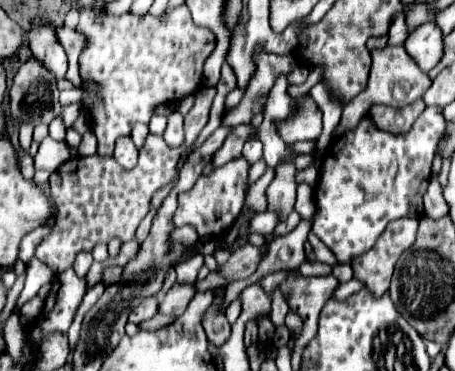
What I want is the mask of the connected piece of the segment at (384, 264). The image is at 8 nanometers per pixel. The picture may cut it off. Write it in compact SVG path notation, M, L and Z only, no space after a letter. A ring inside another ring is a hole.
M396 219L394 223L388 223L378 243L370 251L354 259L354 279L366 283L366 289L380 297L390 285L398 257L402 255L402 251L412 247L416 231L418 219Z

